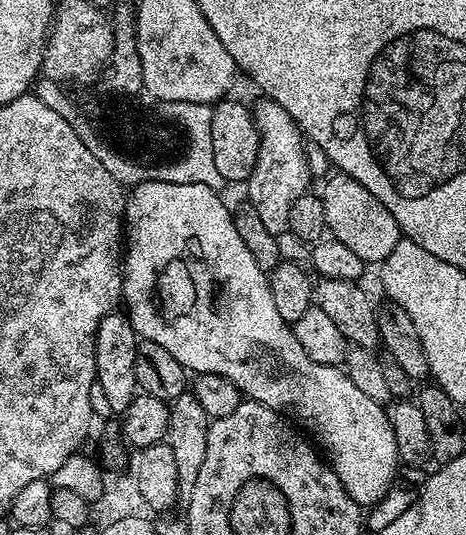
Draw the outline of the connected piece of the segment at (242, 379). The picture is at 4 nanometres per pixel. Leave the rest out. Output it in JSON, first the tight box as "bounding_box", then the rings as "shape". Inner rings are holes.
{"bounding_box":[122,181,400,507],"shape":[[[145,181],[129,190],[124,218],[126,234],[124,237],[122,295],[134,332],[141,340],[160,343],[160,347],[164,347],[164,351],[168,351],[171,355],[176,355],[179,363],[191,374],[219,373],[224,375],[224,379],[228,379],[242,392],[243,398],[258,401],[264,407],[274,409],[277,413],[293,419],[323,450],[327,449],[324,457],[330,470],[338,476],[340,483],[344,483],[344,491],[348,491],[348,495],[352,495],[356,504],[369,507],[380,503],[380,499],[384,499],[392,479],[400,468],[398,452],[396,451],[396,435],[392,435],[389,412],[383,405],[376,403],[376,399],[368,399],[368,395],[362,394],[352,384],[352,379],[348,379],[346,372],[339,366],[316,363],[312,359],[308,359],[308,355],[304,355],[304,347],[300,347],[300,343],[296,343],[293,328],[284,319],[280,319],[280,314],[277,313],[275,305],[272,304],[272,291],[270,290],[267,270],[256,267],[256,259],[252,259],[248,247],[244,247],[244,239],[240,239],[240,235],[236,231],[231,206],[226,206],[218,196],[219,194],[215,190],[204,187],[200,183],[180,183],[177,185],[163,181]]]}

